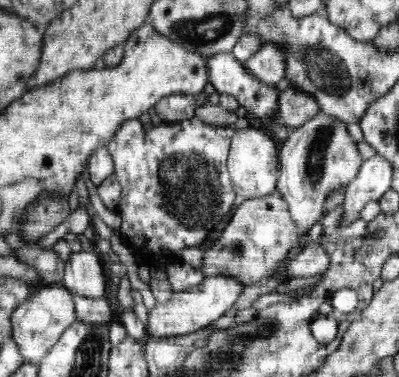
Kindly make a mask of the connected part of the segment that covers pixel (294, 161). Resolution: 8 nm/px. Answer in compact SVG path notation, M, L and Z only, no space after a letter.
M320 113L300 128L291 130L279 152L277 190L288 202L288 211L299 233L323 219L322 209L330 192L348 186L356 178L363 163L357 143L346 124Z

